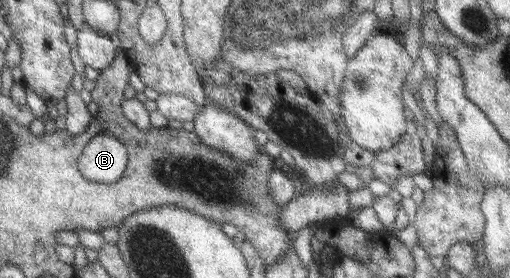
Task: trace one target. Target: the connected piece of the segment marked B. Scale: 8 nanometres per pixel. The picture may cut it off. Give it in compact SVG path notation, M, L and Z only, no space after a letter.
M110 130L98 134L88 142L78 167L86 179L98 183L116 183L126 171L130 151Z

